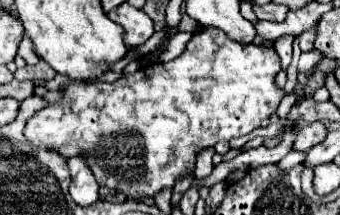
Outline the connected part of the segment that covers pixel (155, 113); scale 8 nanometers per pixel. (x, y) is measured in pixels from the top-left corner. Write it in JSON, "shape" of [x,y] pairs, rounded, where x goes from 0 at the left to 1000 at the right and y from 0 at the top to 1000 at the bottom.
{"shape":[[[585,130],[579,149],[568,149],[568,177],[556,186],[544,242],[515,270],[509,288],[491,288],[491,298],[438,298],[426,316],[409,316],[403,335],[391,344],[368,344],[356,372],[332,381],[332,391],[244,391],[244,381],[209,381],[197,400],[179,409],[185,447],[179,465],[168,465],[162,484],[144,484],[132,493],[126,512],[103,521],[79,577],[74,577],[74,642],[109,679],[109,688],[126,688],[126,698],[156,698],[168,716],[179,716],[191,744],[215,735],[215,726],[232,726],[232,716],[250,716],[250,763],[262,772],[262,791],[274,800],[279,837],[291,847],[291,865],[315,865],[326,884],[344,884],[356,902],[368,902],[374,921],[426,921],[426,912],[456,912],[462,893],[474,893],[479,874],[509,874],[515,847],[538,819],[556,819],[574,800],[574,735],[579,716],[597,698],[597,688],[615,688],[615,679],[632,679],[644,651],[679,651],[679,642],[703,642],[703,633],[721,633],[732,614],[744,614],[750,595],[768,586],[768,558],[791,549],[826,456],[838,447],[832,419],[809,391],[809,353],[815,353],[815,251],[803,242],[803,223],[785,223],[785,214],[750,214],[750,205],[703,205],[703,195],[679,195],[679,177],[668,177],[644,130]]]}

